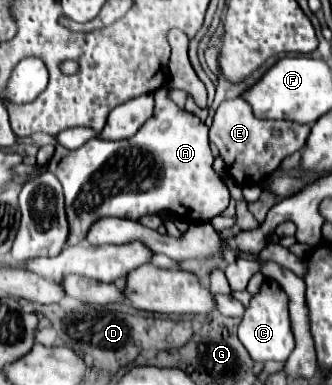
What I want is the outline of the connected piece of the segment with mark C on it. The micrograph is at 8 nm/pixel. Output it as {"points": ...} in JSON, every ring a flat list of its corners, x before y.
{"points":[[266,279,262,283,260,293,252,297,252,301,246,307,246,313,242,317,242,323,238,327,238,337,254,361,258,361,258,363,268,363,268,361,286,363,286,359,290,357,290,351,294,349,294,337,292,337,290,319,288,319,288,297,282,291,282,287,278,287,276,281]]}

